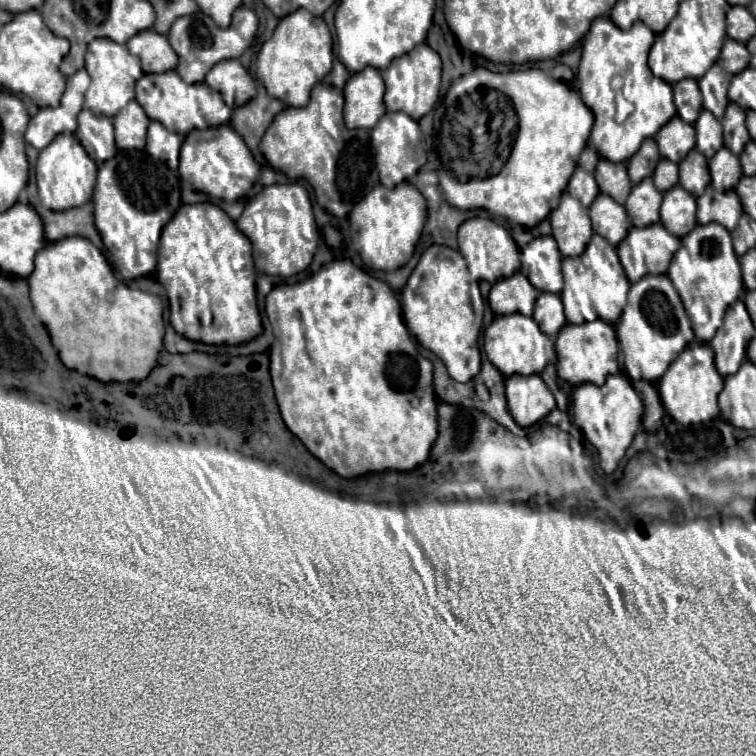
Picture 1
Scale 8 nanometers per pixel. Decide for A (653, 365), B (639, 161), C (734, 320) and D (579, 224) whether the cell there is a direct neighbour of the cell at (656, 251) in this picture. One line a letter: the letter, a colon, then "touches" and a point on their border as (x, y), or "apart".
A: touches (649, 274)
B: apart
C: apart
D: apart

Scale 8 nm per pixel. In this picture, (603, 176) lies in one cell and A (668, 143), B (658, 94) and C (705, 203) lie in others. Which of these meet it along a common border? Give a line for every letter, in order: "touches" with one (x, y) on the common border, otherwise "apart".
A: apart
B: touches (613, 160)
C: apart

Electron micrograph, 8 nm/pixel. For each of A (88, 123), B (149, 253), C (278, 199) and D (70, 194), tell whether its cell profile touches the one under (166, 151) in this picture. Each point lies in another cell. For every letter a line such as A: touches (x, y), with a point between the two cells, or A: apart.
A: apart
B: touches (160, 160)
C: apart
D: apart

